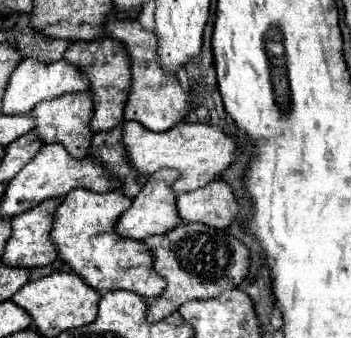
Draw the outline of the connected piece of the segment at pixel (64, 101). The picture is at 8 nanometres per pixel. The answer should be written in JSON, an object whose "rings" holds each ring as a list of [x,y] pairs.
{"rings":[[[86,92],[80,94],[66,94],[66,96],[58,96],[46,102],[40,102],[34,110],[32,116],[36,118],[36,130],[38,130],[38,138],[44,144],[50,142],[60,142],[66,146],[66,150],[74,156],[74,158],[84,158],[90,150],[90,142],[92,142],[92,128],[90,128],[90,120],[94,116],[94,100],[92,96]]]}

